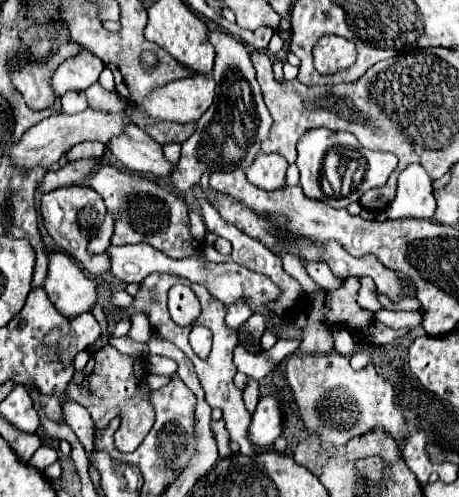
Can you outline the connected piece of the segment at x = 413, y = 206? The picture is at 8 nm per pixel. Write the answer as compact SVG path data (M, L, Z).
M411 163L407 165L397 183L397 197L385 209L389 219L403 219L403 217L417 217L417 219L431 219L435 213L435 199L431 177L423 165Z

